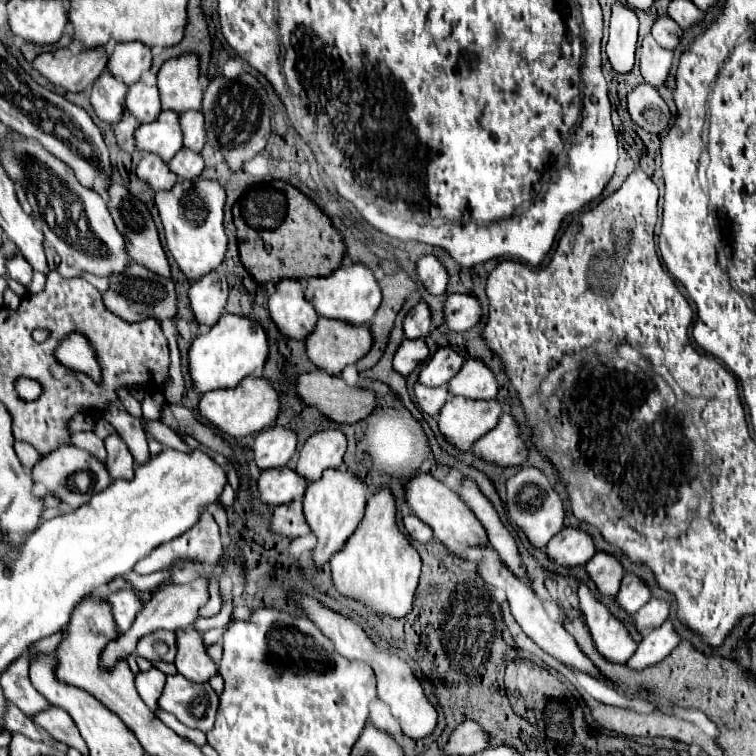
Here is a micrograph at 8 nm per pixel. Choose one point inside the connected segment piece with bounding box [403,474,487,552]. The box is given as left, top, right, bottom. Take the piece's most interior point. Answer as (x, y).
(454, 525)

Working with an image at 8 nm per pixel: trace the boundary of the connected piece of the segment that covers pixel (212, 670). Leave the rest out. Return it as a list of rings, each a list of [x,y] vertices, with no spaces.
[[[177,632],[177,658],[175,666],[179,674],[195,684],[205,684],[217,674],[215,662],[207,656],[203,638],[199,632]]]

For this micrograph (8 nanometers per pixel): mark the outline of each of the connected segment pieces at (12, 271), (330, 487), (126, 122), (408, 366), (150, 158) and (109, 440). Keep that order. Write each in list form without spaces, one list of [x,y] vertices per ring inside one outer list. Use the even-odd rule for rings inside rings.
[[[13,254],[13,258],[7,258],[7,276],[13,278],[15,282],[23,284],[23,286],[29,286],[31,284],[31,266],[25,262],[25,258],[21,254]]]
[[[343,468],[325,470],[317,482],[311,482],[307,486],[305,498],[303,498],[303,512],[311,532],[317,538],[317,546],[313,548],[315,568],[321,570],[329,562],[329,558],[345,546],[347,538],[355,532],[355,528],[363,518],[365,502],[367,502],[367,486],[361,482],[361,478],[353,476]]]
[[[123,114],[123,118],[113,126],[119,148],[125,150],[125,152],[129,152],[129,154],[135,152],[135,138],[133,138],[133,132],[135,132],[137,126],[139,126],[139,122],[137,122],[131,114]]]
[[[403,340],[393,356],[393,370],[401,376],[413,372],[429,356],[425,340]]]
[[[145,154],[143,160],[137,164],[135,174],[141,182],[151,186],[155,192],[171,190],[177,180],[177,176],[167,168],[167,164],[155,154]]]
[[[109,434],[103,442],[107,448],[107,466],[109,466],[111,478],[127,480],[129,474],[133,474],[133,466],[135,466],[127,444],[121,440],[119,434]]]

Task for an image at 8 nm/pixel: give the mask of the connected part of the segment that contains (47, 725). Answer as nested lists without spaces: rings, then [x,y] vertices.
[[[51,706],[51,708],[35,714],[33,722],[41,730],[45,730],[53,740],[65,742],[65,744],[77,748],[81,754],[89,754],[87,744],[83,742],[79,730],[75,726],[75,722],[71,722],[71,716],[65,710],[61,710],[59,706]]]

